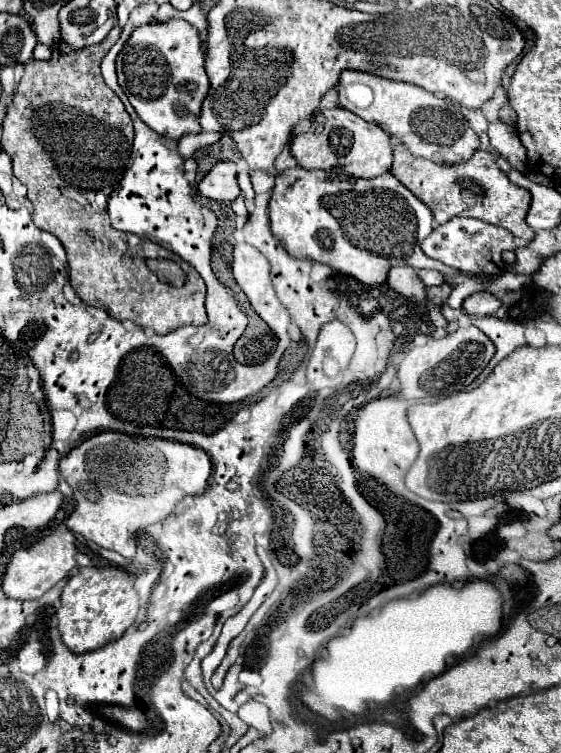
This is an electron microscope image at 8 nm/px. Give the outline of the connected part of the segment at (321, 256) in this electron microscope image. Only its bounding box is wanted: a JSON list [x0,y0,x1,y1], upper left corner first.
[269,167,531,309]

